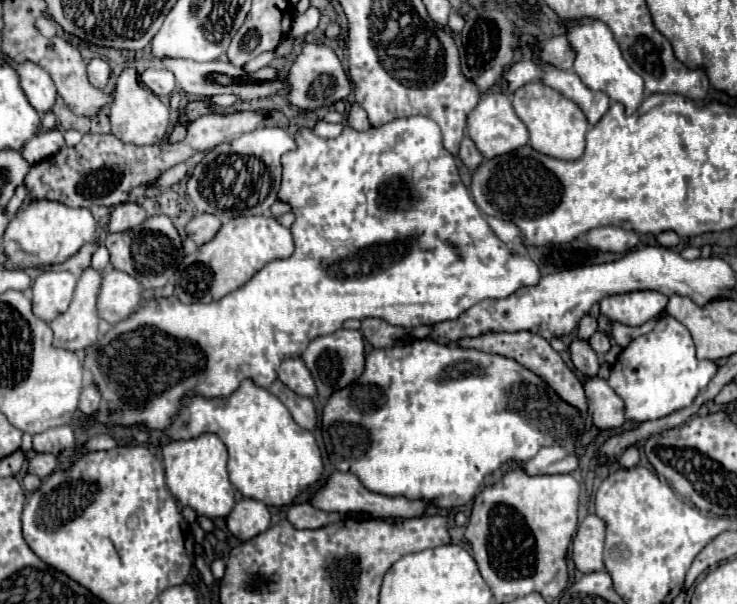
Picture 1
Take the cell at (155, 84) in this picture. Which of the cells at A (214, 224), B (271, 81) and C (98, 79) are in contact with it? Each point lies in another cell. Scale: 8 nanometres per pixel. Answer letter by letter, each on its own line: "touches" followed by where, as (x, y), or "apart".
A: apart
B: touches (170, 71)
C: apart

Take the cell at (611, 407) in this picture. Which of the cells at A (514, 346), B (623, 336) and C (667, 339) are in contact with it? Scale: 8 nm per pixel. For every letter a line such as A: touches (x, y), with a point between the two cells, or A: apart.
A: touches (585, 397)
B: apart
C: touches (619, 398)

